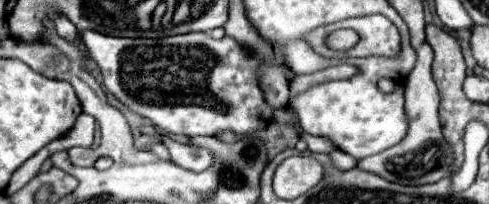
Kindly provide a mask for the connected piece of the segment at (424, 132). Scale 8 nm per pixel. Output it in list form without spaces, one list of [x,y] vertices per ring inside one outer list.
[[[425,42],[423,48],[417,50],[417,64],[405,78],[405,110],[409,116],[409,132],[407,136],[395,144],[393,148],[369,156],[359,162],[361,170],[369,170],[389,182],[399,182],[399,184],[433,184],[445,176],[451,174],[451,166],[455,162],[453,148],[445,144],[445,138],[441,134],[441,122],[439,122],[439,92],[437,86],[431,78],[431,60],[433,52],[429,44]]]

